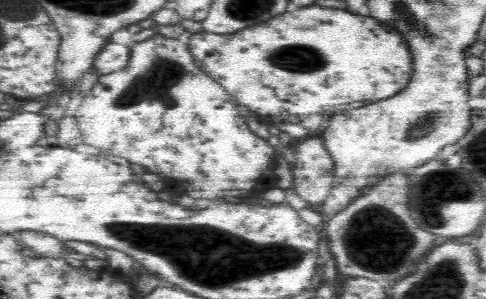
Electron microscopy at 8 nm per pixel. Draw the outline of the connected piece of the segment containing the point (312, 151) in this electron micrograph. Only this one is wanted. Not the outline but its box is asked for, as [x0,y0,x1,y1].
[294,138,335,202]

